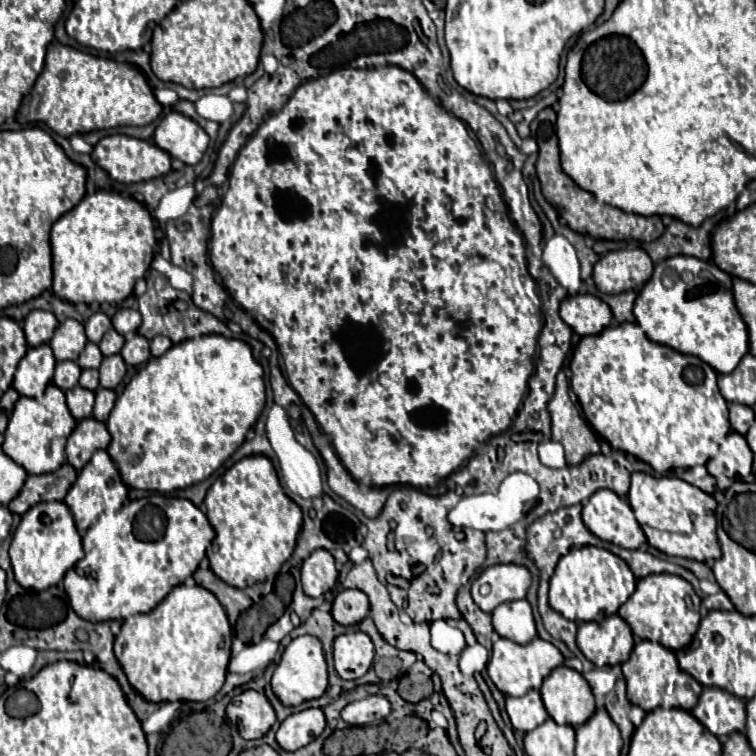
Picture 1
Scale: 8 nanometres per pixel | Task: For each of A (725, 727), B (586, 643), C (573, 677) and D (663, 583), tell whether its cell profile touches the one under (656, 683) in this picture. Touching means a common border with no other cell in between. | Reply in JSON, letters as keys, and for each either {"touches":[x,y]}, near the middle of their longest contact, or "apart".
{"A":{"touches":[697,700]},"B":{"touches":[630,652]},"C":"apart","D":{"touches":[657,643]}}

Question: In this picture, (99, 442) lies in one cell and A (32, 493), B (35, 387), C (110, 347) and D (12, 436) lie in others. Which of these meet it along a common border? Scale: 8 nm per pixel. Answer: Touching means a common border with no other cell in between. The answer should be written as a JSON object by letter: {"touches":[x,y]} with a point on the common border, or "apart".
{"A":{"touches":[71,466]},"B":"apart","C":"apart","D":{"touches":[66,440]}}

